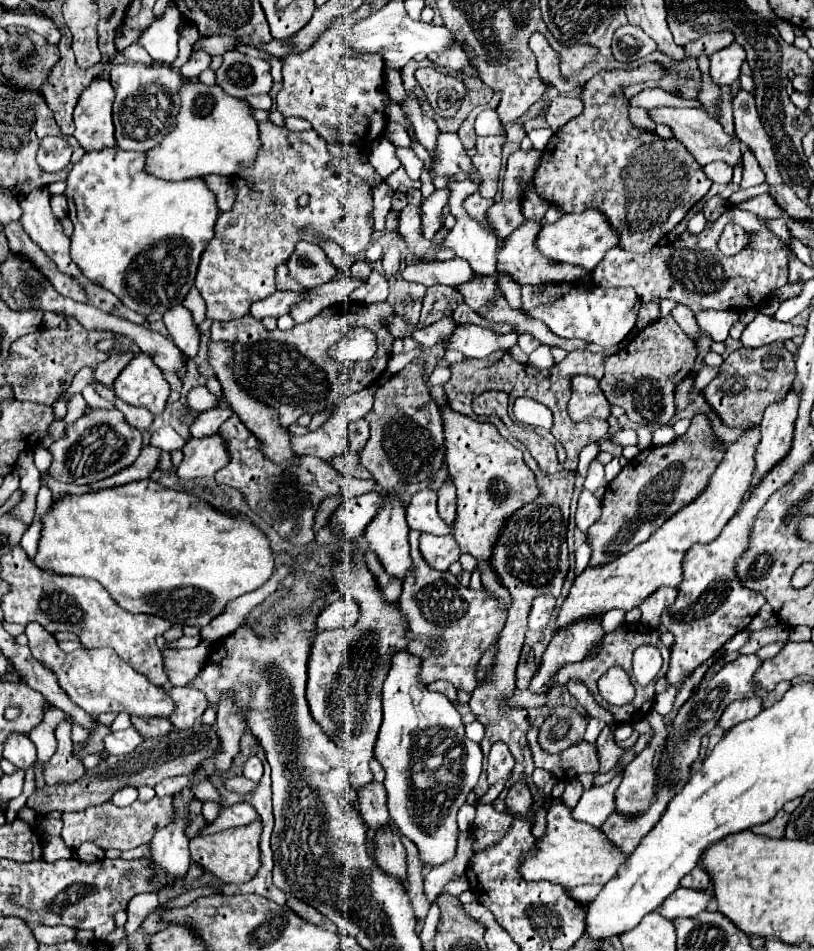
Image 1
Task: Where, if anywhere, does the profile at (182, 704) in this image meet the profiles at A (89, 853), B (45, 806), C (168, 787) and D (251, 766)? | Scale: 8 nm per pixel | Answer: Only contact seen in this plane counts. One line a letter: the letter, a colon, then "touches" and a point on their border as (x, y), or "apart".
A: apart
B: touches (186, 728)
C: apart
D: apart

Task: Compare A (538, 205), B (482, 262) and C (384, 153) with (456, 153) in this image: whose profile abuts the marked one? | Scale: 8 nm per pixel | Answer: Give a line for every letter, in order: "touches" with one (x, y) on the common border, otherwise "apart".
A: apart
B: touches (473, 180)
C: apart

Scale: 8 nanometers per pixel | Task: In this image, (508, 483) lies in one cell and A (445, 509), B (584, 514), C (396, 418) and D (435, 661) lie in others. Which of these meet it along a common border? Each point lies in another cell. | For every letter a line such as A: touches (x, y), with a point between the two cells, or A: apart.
A: touches (456, 501)
B: apart
C: touches (444, 433)
D: touches (495, 596)

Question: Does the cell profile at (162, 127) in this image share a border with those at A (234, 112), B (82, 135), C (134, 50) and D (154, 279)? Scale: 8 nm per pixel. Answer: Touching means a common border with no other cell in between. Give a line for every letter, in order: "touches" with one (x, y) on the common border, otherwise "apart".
A: touches (175, 118)
B: touches (112, 108)
C: touches (136, 62)
D: touches (130, 150)

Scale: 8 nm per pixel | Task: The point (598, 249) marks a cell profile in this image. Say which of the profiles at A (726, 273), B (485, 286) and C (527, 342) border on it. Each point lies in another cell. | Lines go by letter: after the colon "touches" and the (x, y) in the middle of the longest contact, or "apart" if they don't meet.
A: touches (604, 255)
B: apart
C: apart

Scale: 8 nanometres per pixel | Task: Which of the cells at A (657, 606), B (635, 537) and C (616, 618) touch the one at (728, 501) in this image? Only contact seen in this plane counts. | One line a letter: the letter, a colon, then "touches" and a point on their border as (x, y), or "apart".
A: touches (657, 589)
B: touches (667, 518)
C: touches (614, 608)

